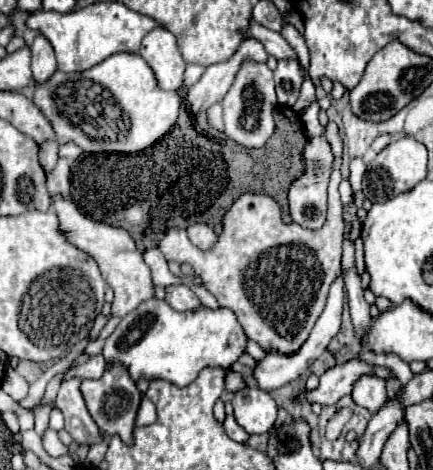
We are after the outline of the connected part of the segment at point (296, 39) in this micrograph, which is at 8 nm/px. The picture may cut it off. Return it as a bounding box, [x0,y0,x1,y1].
[282,24,310,78]

